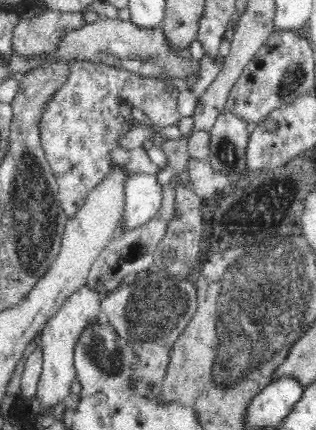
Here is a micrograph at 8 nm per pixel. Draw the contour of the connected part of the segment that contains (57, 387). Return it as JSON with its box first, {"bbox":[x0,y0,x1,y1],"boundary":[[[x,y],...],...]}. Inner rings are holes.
{"bbox":[24,285,101,414],"boundary":[[[84,285],[76,291],[72,291],[64,301],[62,308],[42,327],[40,344],[43,353],[42,374],[38,380],[37,391],[30,399],[24,399],[31,413],[42,414],[49,411],[58,403],[65,403],[66,397],[72,395],[71,386],[76,382],[76,370],[74,369],[74,343],[80,337],[82,329],[98,319],[101,301],[96,291],[88,285]]]}

